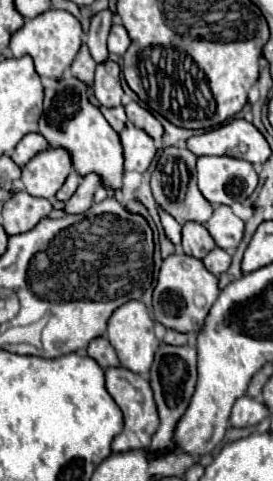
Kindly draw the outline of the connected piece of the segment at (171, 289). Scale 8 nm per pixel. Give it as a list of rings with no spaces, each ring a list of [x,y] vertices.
[[[174,253],[168,259],[164,259],[158,275],[158,283],[154,289],[154,317],[158,323],[162,323],[166,329],[174,329],[178,333],[200,333],[204,327],[204,319],[216,301],[220,289],[218,289],[218,277],[206,271],[200,259]]]

